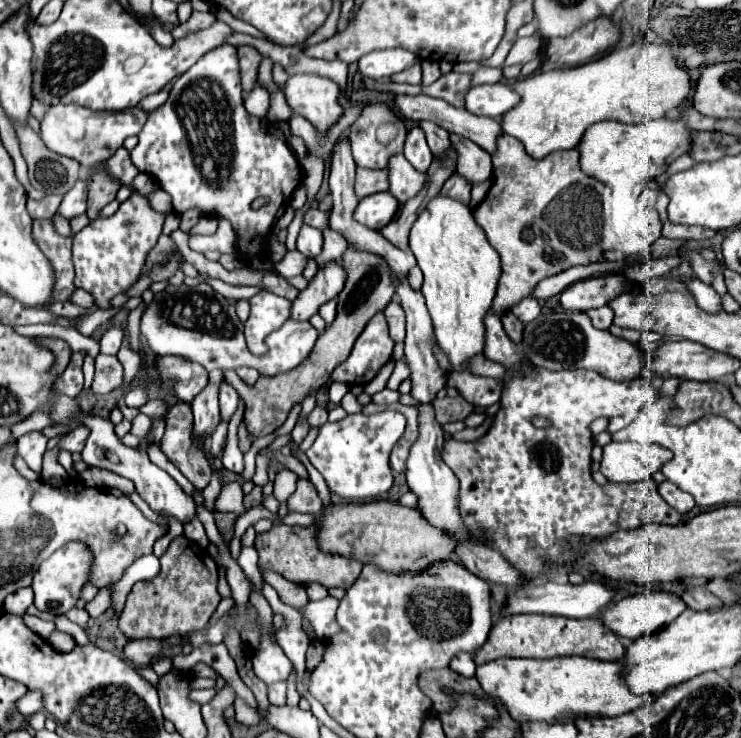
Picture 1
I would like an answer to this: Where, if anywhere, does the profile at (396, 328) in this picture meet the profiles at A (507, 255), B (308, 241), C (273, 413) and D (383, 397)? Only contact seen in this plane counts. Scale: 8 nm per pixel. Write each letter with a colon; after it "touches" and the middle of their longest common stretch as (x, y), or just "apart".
A: apart
B: apart
C: touches (388, 303)
D: apart

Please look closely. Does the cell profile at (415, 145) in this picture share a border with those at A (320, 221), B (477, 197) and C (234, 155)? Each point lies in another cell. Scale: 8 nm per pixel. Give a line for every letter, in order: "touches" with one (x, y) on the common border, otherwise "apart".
A: apart
B: apart
C: apart

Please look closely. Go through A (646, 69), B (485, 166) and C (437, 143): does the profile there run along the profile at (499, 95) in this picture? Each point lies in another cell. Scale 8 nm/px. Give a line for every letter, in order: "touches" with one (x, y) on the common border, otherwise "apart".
A: touches (517, 104)
B: apart
C: apart

